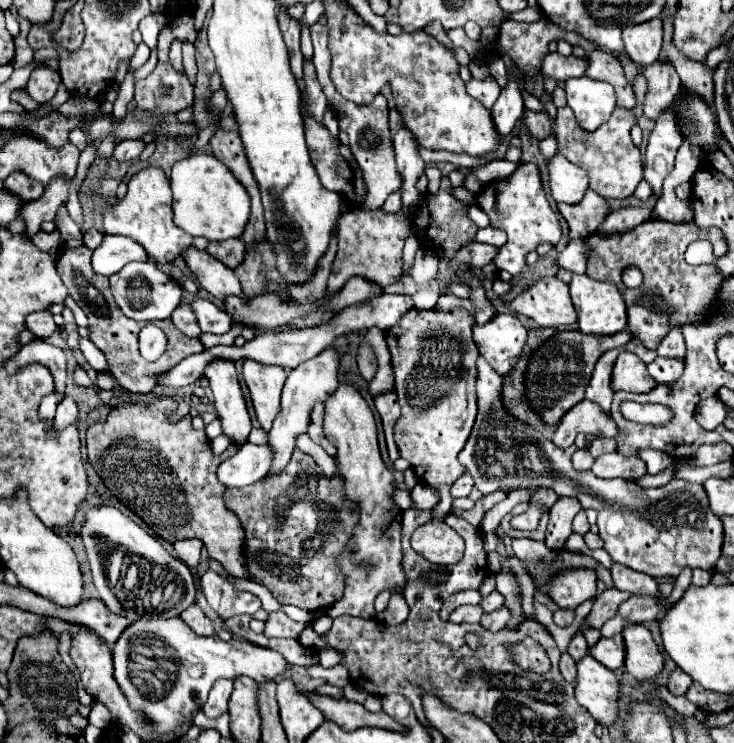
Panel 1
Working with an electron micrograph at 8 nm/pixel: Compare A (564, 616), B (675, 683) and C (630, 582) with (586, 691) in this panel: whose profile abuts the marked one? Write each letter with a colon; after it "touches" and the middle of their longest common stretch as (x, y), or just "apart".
A: apart
B: apart
C: apart

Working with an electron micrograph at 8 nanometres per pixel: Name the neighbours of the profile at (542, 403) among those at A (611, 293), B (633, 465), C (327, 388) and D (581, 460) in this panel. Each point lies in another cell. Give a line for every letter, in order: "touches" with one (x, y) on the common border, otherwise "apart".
A: touches (601, 334)
B: apart
C: apart
D: apart

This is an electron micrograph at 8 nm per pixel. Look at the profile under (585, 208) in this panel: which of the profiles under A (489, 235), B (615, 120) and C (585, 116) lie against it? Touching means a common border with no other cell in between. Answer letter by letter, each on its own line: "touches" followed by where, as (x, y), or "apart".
A: apart
B: touches (599, 194)
C: apart

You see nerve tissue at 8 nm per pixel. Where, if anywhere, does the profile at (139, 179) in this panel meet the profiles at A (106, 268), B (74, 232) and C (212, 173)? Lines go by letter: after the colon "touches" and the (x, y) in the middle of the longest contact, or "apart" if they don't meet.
A: touches (134, 240)
B: apart
C: touches (172, 210)

